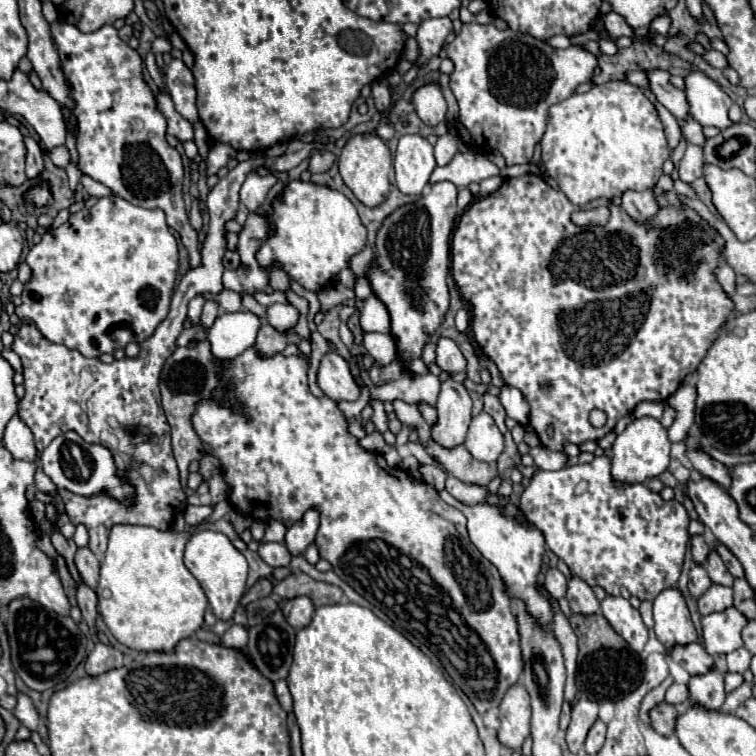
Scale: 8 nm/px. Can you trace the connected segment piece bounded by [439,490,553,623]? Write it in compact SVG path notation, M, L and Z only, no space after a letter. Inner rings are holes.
M446 490L440 491L439 495L467 517L467 531L469 531L471 543L483 553L485 559L489 559L499 569L499 573L507 585L507 593L525 601L531 615L539 617L545 623L551 623L553 621L551 605L537 591L537 573L541 571L541 557L545 551L543 533L535 527L523 527L513 517L505 517L497 507L491 507L491 505L469 507L469 505L463 505L457 499L453 499L453 495L449 495Z

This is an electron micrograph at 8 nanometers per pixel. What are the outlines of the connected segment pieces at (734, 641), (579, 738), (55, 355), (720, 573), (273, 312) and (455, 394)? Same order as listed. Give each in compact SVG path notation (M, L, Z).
M735 605L727 607L725 611L701 617L705 651L713 657L719 657L743 647L741 631L747 623L749 619Z
M579 699L573 705L573 719L567 729L567 745L571 753L579 753L583 749L585 737L599 717L597 711L599 711L599 703L591 699Z
M297 139L290 140L286 152L275 158L269 158L264 152L255 152L249 161L239 163L215 187L209 189L207 209L209 209L209 231L201 247L201 265L189 269L179 287L171 297L171 307L167 317L157 325L153 335L139 345L139 355L129 359L115 359L113 363L101 363L99 359L87 359L77 351L69 351L63 345L49 343L41 333L23 325L15 335L11 349L21 357L23 375L25 375L25 397L19 401L17 415L31 429L35 437L37 451L43 451L57 435L75 431L89 443L100 442L113 449L117 475L133 487L135 499L113 499L109 493L97 493L91 497L75 495L65 489L57 489L65 505L65 513L73 525L85 525L89 531L89 549L103 559L107 549L107 537L115 523L133 523L133 525L151 525L157 529L169 529L175 513L181 513L187 505L187 495L179 481L177 463L171 451L169 423L159 405L159 373L165 359L175 351L175 339L179 337L183 323L187 319L187 303L199 293L217 295L223 291L223 255L227 251L227 229L225 223L235 219L239 209L239 189L251 169L266 167L272 172L288 172L308 158L313 150L328 150L339 155L341 150L333 143L323 145L320 142L304 143Z
M711 549L711 553L709 553L709 557L705 561L705 569L707 569L707 573L709 573L709 577L711 577L713 583L727 585L727 587L733 585L733 575L727 571L721 555L715 549Z
M273 303L267 307L267 321L277 331L285 331L285 329L293 327L297 323L297 319L299 319L299 311L291 303Z
M451 377L443 381L435 407L439 413L439 425L431 429L433 439L443 447L461 445L471 423L471 397L465 385L453 381Z

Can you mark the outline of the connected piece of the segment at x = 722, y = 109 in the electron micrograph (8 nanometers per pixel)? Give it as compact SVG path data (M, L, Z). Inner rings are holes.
M689 73L685 77L685 83L693 119L697 119L701 125L713 125L719 129L733 125L733 121L729 119L729 107L733 101L713 79L703 73Z

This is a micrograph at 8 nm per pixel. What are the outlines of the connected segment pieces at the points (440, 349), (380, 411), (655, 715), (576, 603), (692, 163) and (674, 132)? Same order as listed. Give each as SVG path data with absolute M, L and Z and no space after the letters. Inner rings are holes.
M439 339L437 343L437 365L447 373L465 373L467 359L451 339Z
M371 399L371 407L373 407L373 423L375 423L375 429L385 433L387 431L387 415L385 415L385 409L383 409L383 401L381 399Z
M659 703L649 711L651 727L661 735L673 735L673 727L675 727L677 715L679 715L679 709L675 705Z
M579 577L569 579L569 583L567 583L567 601L569 601L571 611L583 613L583 615L591 615L599 609L599 601L597 601L595 593Z
M687 145L685 155L679 163L679 177L685 183L693 183L697 177L703 175L703 167L705 167L705 159L703 159L703 149L699 145Z
M655 103L657 111L659 111L659 119L665 127L665 137L667 137L667 143L671 147L671 151L679 145L681 141L681 129L679 129L679 123L677 119L673 119L673 115L669 115L669 111L665 111L665 107L661 107L661 103Z

